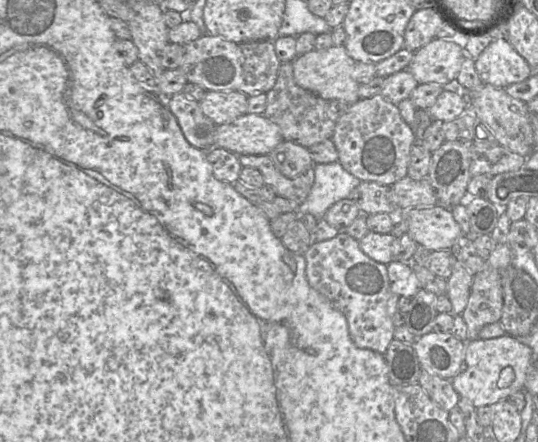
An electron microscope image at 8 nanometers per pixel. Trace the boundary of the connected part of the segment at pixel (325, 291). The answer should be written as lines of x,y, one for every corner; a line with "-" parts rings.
347,233
313,242
304,254
309,285
345,316
349,334
361,349
385,355
394,338
393,317
398,311
399,297
390,286
387,266
363,253
359,241

